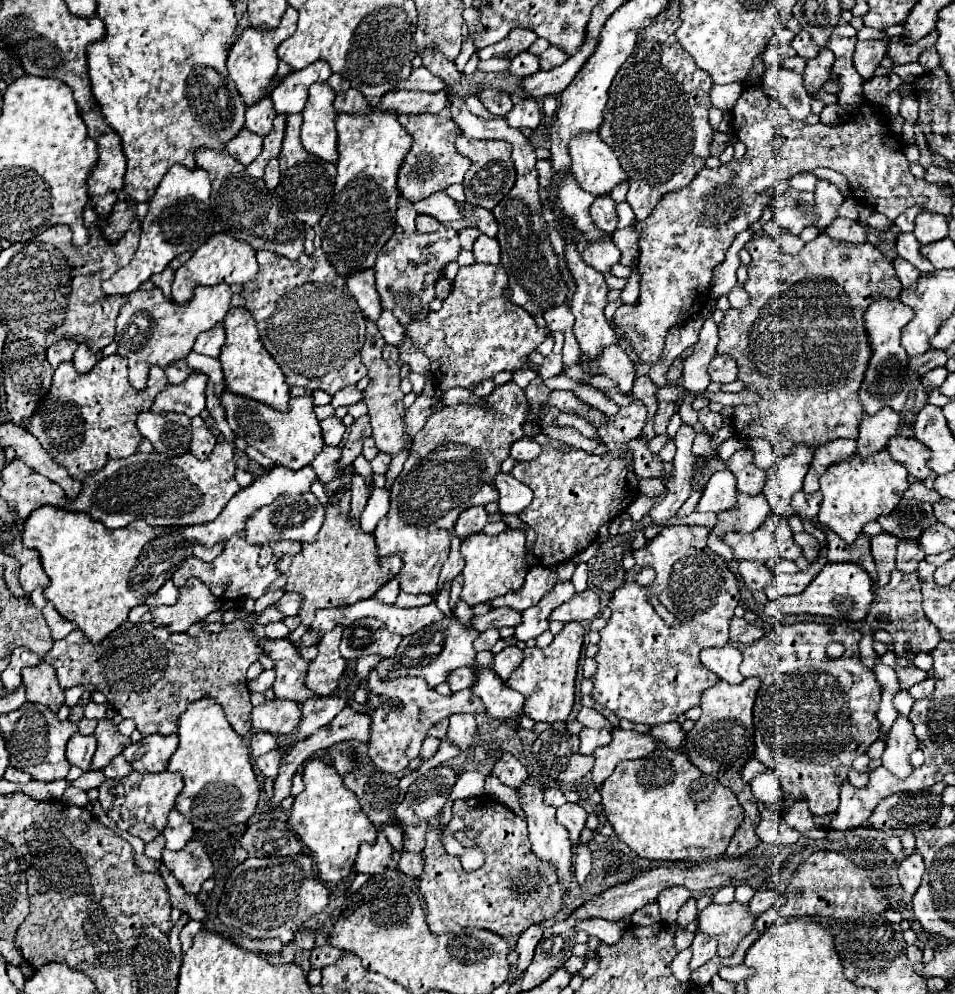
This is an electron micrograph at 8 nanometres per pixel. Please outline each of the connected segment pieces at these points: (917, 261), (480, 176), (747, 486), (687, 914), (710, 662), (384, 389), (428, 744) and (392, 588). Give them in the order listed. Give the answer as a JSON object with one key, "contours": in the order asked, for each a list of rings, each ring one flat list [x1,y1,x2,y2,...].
{"contours":[[[912,232,898,236,896,252,898,252,904,260,908,260,910,264,914,264,922,274,932,274,932,272,934,272,934,266,930,264,930,260,926,260,926,258,920,254,920,244,918,244,918,240,916,240,916,236,914,236]],[[460,134,456,138,456,150,464,156,468,156,472,160,470,170,464,176,464,192,466,192,466,200,474,206,482,206,492,210,514,186,516,180,516,170,510,158,510,144,508,142,486,142,486,140,476,140,476,138,468,138,464,134]],[[742,448,734,452,734,456,728,460,728,470,736,476,740,492,746,494,762,492,768,472,754,464,754,452,750,448]],[[688,898,684,904,682,904,682,908,678,910,678,924,680,926,686,926,688,922,692,922,694,918,698,916,698,910,696,910,696,898]],[[726,644,722,648,704,648,700,652,700,662,718,678,730,684,740,684,744,680,744,676,738,672,740,660,740,650,732,644]],[[366,320,366,340,360,350,362,364,368,368,370,384,364,390,364,402,368,406,370,426,372,426,372,438,376,442,376,448,386,454,396,454,404,448,404,428,402,428,402,416,406,414,406,408,402,404,404,392,400,390,400,364,398,362,386,362,382,360,382,348,384,348,382,334,378,332,376,324,372,320]],[[428,736,426,740,424,740,424,746,422,746,422,752,420,752,420,756,418,758,414,758,410,764,408,764,408,768,410,770,416,770,416,768,420,768,426,760,430,760,436,752,438,752,438,746,440,746,440,740,438,738,432,738,432,736]],[[394,576,394,580,388,580,386,584,384,584,384,588,382,590,378,590,372,598,374,600,378,600,378,602,384,602,384,604,394,604,396,602,396,596,398,596,398,578]]]}

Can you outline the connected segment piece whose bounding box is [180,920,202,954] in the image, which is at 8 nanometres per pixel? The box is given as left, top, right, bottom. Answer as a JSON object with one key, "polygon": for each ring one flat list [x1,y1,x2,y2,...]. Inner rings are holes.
{"polygon":[[190,920,182,930,180,930,180,942,182,942,182,954,186,952,186,950,190,950,190,946,192,946,192,938,194,938,194,934,198,932,202,928,202,924,198,922,198,920]]}

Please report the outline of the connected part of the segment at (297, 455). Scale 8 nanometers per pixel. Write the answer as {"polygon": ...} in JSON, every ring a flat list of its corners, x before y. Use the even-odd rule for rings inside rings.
{"polygon":[[224,390,220,396,220,406,224,408,226,422,230,424,232,432,238,438,244,438,248,442,248,446,260,450,264,456,268,456,278,466,284,466,290,470,300,470,300,468,308,466,324,446,320,424,318,424,318,418,314,416,314,404,312,404,310,396,290,398,290,404,288,404,290,410,276,412,262,402,234,394,230,390]]}

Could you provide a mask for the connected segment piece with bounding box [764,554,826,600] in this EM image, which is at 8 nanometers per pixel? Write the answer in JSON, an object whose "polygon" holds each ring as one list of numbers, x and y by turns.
{"polygon":[[822,554,806,572,796,572,796,574,776,574,774,580,770,582,770,586,764,590,766,596,770,600,776,600,778,596,786,596,786,594,798,594,806,588,806,584,810,584,810,578,814,578,814,572,818,572,818,568,822,568,822,564,826,564,826,556]]}

